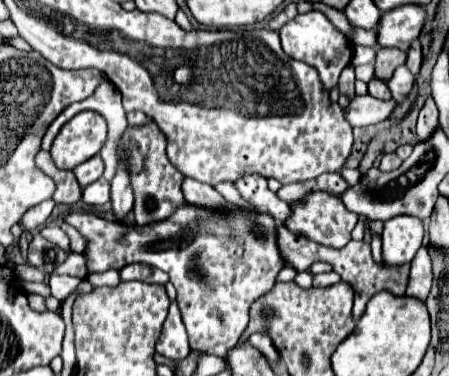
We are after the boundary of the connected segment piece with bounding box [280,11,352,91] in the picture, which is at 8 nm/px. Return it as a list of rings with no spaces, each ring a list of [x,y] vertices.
[[[308,11],[304,15],[296,15],[280,29],[280,39],[282,39],[284,53],[292,59],[304,61],[310,67],[314,67],[318,71],[320,83],[328,87],[328,91],[338,85],[338,77],[342,69],[348,67],[352,61],[352,47],[348,37],[342,35],[322,11]]]

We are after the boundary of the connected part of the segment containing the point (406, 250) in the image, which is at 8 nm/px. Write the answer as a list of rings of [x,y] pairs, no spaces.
[[[412,215],[392,217],[382,229],[382,259],[392,265],[410,263],[422,247],[422,239],[424,227],[420,219]]]

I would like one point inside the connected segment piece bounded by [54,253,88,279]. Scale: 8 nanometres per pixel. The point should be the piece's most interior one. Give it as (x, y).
(75, 265)

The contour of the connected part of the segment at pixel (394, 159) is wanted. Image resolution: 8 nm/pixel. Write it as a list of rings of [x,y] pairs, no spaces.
[[[386,153],[380,163],[380,171],[394,171],[402,165],[402,159],[396,153]]]

